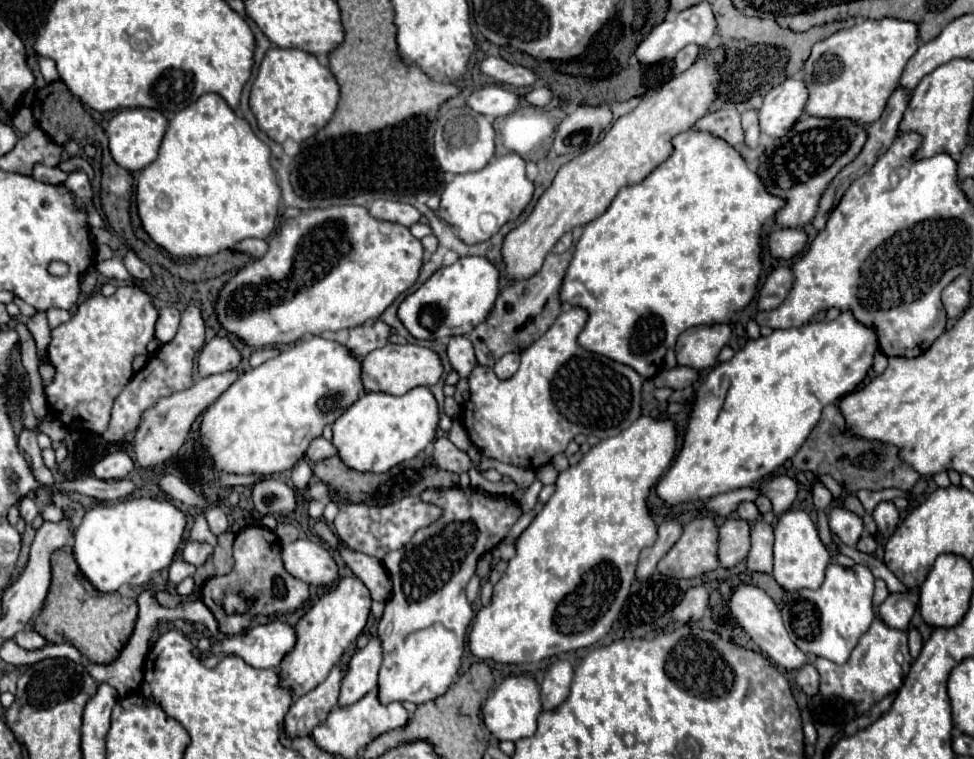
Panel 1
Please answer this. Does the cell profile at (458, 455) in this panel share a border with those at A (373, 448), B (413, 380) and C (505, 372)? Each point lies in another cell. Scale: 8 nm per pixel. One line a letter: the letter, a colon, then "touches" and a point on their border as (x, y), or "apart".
A: touches (433, 441)
B: apart
C: apart

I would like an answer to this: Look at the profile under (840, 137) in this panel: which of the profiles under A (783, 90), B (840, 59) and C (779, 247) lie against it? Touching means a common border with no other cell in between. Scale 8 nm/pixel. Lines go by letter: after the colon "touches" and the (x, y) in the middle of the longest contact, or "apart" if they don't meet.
A: touches (788, 128)
B: touches (836, 118)
C: touches (790, 227)

